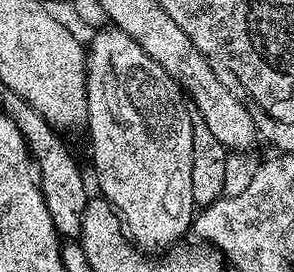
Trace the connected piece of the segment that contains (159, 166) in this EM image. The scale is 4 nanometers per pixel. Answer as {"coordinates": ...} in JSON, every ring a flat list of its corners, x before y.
{"coordinates":[[114,26,104,27,96,31,89,40,87,52,87,122,85,132,91,135,91,160,95,163,95,176,99,179,98,191,104,200,110,202,111,207,119,214,123,227,132,244,138,246,144,253,159,254,164,250,180,243,180,240,189,232,197,215,197,205,193,198,193,126,191,125,192,109,185,99,185,93,177,81,161,68,129,34]]}

